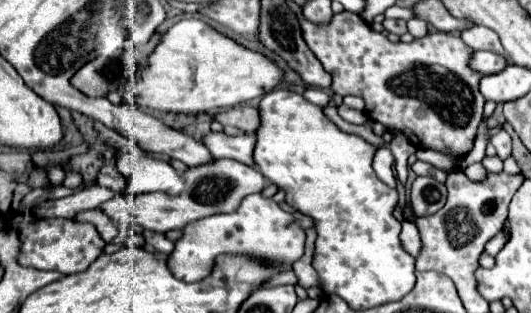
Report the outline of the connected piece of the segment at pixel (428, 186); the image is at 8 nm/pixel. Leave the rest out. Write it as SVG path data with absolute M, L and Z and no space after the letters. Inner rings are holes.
M417 177L411 187L411 205L417 217L431 215L445 205L447 189L433 177Z

